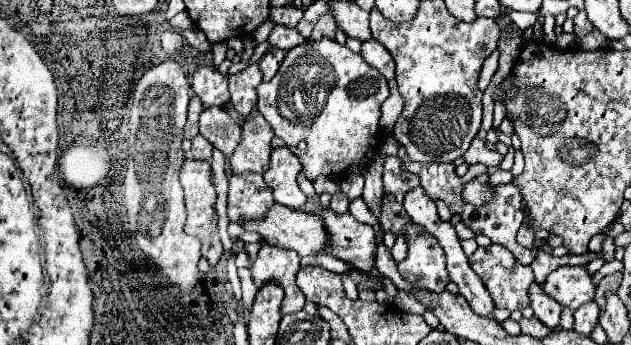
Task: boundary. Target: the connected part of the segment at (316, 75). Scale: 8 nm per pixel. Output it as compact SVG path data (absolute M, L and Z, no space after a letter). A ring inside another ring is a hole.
M321 38L319 42L305 42L291 50L287 50L287 56L273 76L271 82L261 82L257 88L259 102L257 110L259 114L273 126L275 136L279 136L289 148L297 150L297 142L305 142L307 148L303 152L297 150L303 174L309 180L315 180L319 176L327 178L343 178L347 174L361 174L373 160L383 160L383 186L385 194L391 194L397 202L405 198L405 194L419 186L419 178L401 166L399 156L387 156L379 152L379 118L381 118L381 104L389 96L389 86L385 76L381 76L373 66L369 66L361 54L351 52L347 46L337 44L335 40Z

